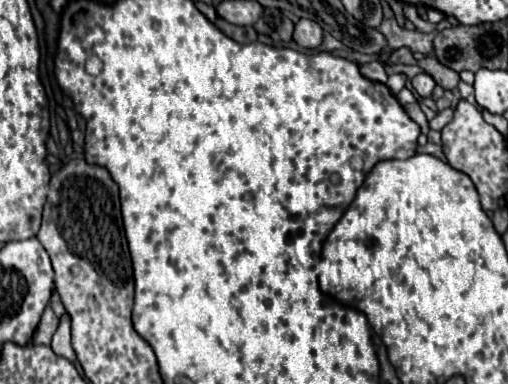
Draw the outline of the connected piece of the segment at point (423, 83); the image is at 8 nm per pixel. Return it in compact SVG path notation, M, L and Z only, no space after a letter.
M419 74L419 76L415 76L413 80L411 80L411 84L413 84L413 88L417 90L417 94L421 96L421 98L431 98L433 96L433 88L435 88L435 80L429 76L429 74Z

